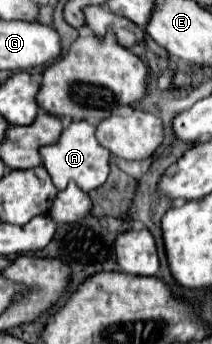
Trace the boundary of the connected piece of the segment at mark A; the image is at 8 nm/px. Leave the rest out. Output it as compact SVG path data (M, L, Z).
M73 121L67 129L63 129L61 139L55 145L47 145L41 149L43 167L49 171L53 185L57 189L65 189L67 183L77 183L79 189L91 191L105 183L109 175L109 157L111 153L99 145L95 139L95 125L87 121Z

